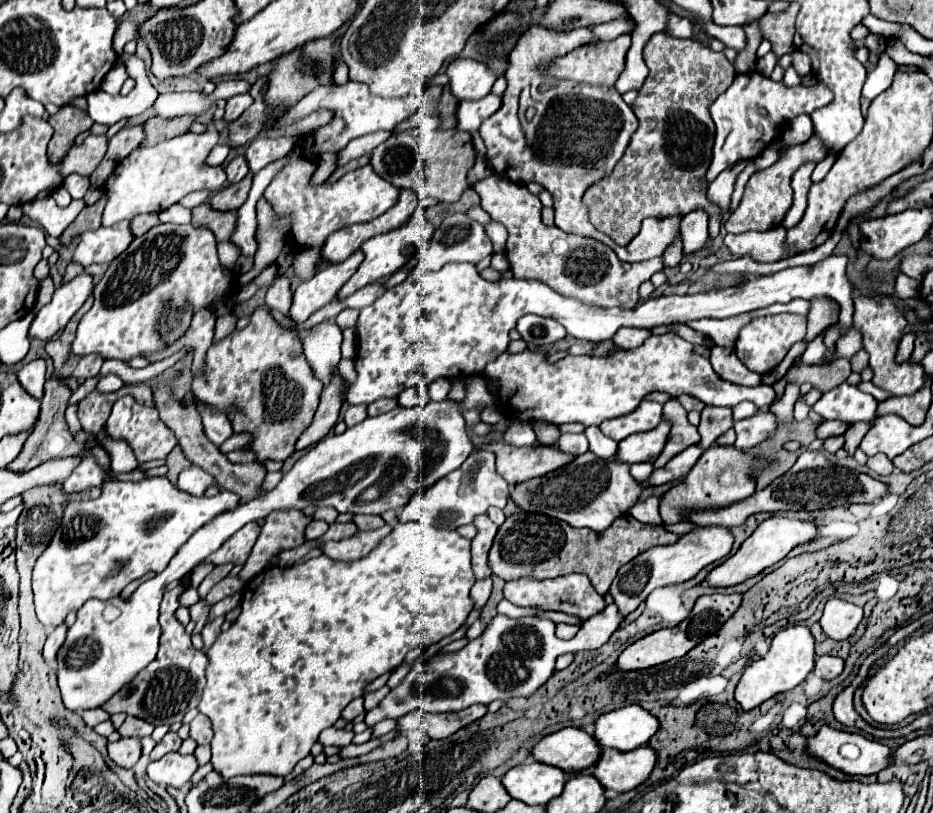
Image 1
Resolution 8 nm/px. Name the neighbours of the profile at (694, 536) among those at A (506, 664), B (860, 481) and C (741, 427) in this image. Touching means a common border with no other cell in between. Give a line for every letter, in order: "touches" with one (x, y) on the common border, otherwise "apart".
A: touches (619, 609)
B: touches (714, 524)
C: apart

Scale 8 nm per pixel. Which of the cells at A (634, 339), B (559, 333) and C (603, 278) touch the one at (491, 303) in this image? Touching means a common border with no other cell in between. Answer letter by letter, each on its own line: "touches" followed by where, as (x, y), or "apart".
A: touches (628, 327)
B: touches (546, 317)
C: touches (575, 298)

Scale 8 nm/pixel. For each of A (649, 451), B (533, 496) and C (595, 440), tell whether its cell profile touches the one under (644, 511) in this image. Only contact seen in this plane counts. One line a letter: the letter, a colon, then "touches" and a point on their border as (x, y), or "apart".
A: apart
B: touches (631, 506)
C: apart

